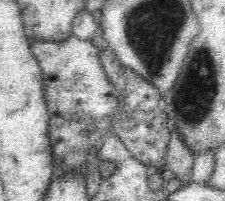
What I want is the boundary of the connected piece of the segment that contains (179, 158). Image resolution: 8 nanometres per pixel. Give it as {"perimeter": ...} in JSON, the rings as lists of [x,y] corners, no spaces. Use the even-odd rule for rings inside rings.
{"perimeter":[[[171,130],[168,156],[165,162],[165,174],[167,178],[179,180],[180,183],[192,184],[192,168],[194,168],[193,153],[189,152],[188,146],[180,137],[178,131]]]}

